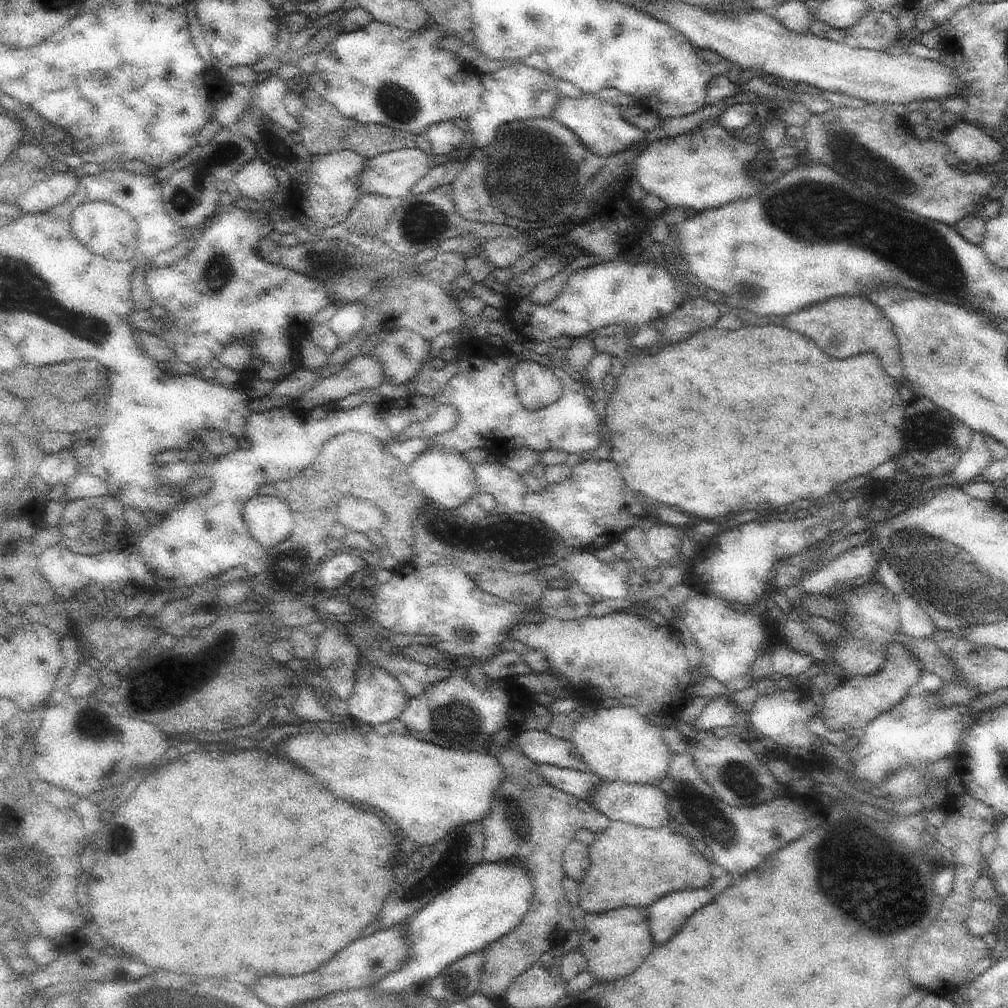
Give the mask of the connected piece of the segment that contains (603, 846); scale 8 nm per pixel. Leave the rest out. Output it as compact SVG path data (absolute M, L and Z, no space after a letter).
M610 821L604 832L596 833L589 853L591 863L587 875L579 884L579 905L591 917L628 905L647 910L667 894L686 889L711 889L714 884L712 861L704 858L688 836L678 828L669 828L667 825L651 829L622 821Z

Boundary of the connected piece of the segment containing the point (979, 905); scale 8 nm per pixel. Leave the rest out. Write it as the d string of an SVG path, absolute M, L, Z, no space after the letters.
M1001 895L996 901L981 901L974 898L969 904L969 915L966 919L970 932L978 938L984 938L988 932L994 932L1006 910L1005 901Z

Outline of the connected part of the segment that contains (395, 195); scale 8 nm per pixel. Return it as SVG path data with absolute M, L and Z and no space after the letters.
M420 148L397 149L375 158L368 159L368 166L360 174L360 188L362 193L373 193L394 199L397 202L412 193L412 188L432 170L433 154L426 154Z

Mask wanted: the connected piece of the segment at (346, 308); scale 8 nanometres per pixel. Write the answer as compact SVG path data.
M366 302L346 303L336 310L336 314L327 323L340 344L345 344L356 337L364 325L366 315Z

